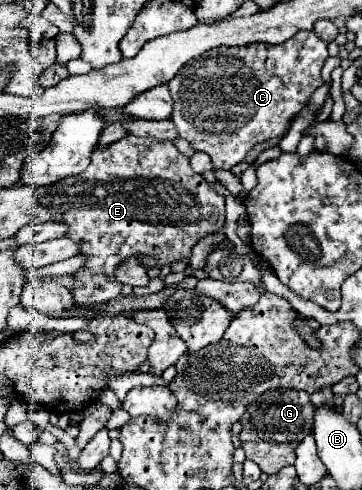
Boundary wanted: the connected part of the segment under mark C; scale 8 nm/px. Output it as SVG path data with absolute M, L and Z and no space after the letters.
M313 31L295 33L281 45L255 43L207 51L205 55L185 63L169 81L169 91L173 97L171 119L179 135L189 141L195 151L207 153L217 169L231 169L233 165L241 163L257 143L287 135L293 117L303 109L303 105L307 105L311 93L323 85L321 67L327 57L327 43L321 41Z

